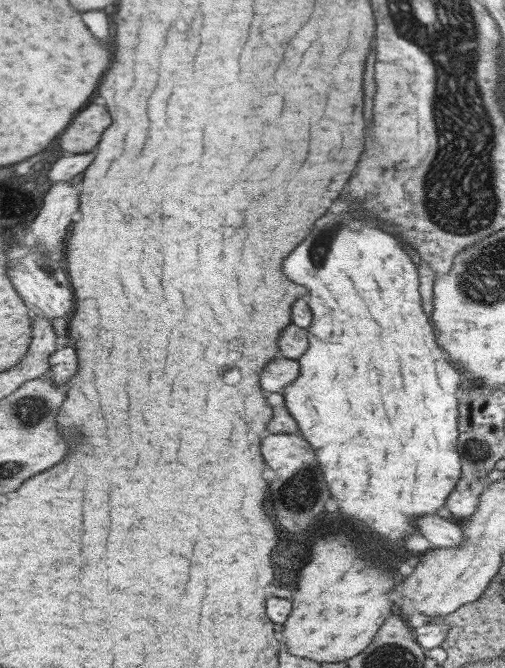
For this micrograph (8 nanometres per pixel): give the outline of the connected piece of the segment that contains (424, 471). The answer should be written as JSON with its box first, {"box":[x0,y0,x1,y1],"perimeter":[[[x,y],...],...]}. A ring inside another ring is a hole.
{"box":[283,214,461,550],"perimeter":[[[325,214],[317,222],[315,230],[311,232],[311,238],[307,238],[307,242],[301,242],[299,250],[295,250],[295,254],[291,254],[291,258],[287,258],[287,266],[283,266],[283,272],[293,282],[309,288],[311,308],[315,314],[315,320],[309,328],[311,348],[299,360],[301,362],[299,378],[296,378],[290,387],[284,389],[287,408],[297,419],[305,438],[317,450],[317,458],[323,468],[323,478],[327,478],[327,482],[331,482],[331,496],[339,502],[337,504],[339,514],[345,518],[359,518],[359,520],[349,520],[351,528],[361,530],[361,532],[381,534],[381,536],[375,536],[375,540],[389,546],[391,550],[403,550],[401,546],[404,545],[403,541],[406,539],[407,532],[413,528],[416,529],[414,518],[428,514],[435,515],[435,508],[445,504],[447,495],[459,478],[461,459],[456,448],[458,444],[458,400],[455,400],[455,390],[459,384],[459,373],[447,364],[441,348],[435,344],[433,328],[431,328],[427,316],[423,314],[421,298],[417,292],[417,288],[419,288],[417,268],[411,262],[411,258],[407,256],[407,252],[401,248],[401,244],[391,234],[381,232],[373,224],[351,220],[351,214]]]}

